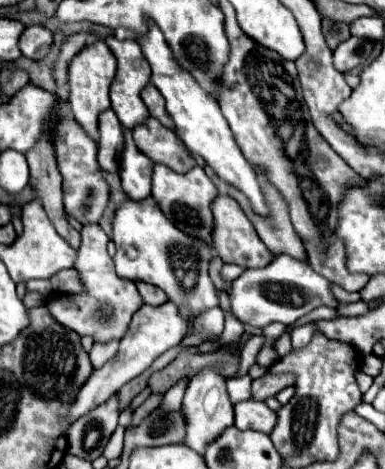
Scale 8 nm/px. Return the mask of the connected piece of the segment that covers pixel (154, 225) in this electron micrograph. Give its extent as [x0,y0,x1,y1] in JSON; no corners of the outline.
[114,197,218,321]

